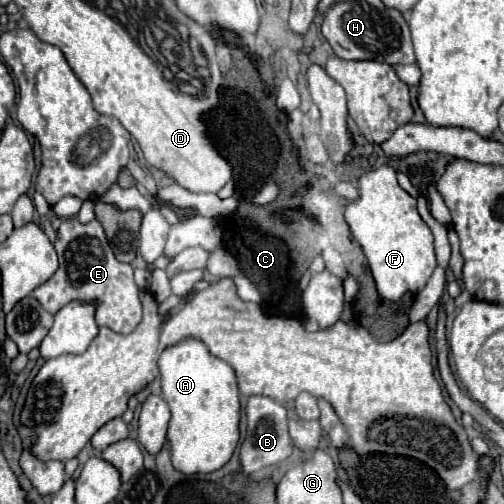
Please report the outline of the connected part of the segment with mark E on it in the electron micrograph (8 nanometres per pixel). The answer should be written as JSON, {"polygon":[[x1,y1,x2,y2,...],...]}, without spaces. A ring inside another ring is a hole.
{"polygon":[[73,217,73,219,65,219,65,221,61,223,59,231,57,231,55,251,57,251,57,255,59,255,59,269,55,271,55,275,53,275,49,281,45,281,43,285,39,285,39,287,35,289,35,293,31,293,31,295,35,295,35,297,37,297,37,301,39,301,39,303,49,311,49,313,57,313,63,305,67,305,67,303,69,303,69,301,73,301,73,299,97,299,97,301,99,301,99,307,97,307,97,325,99,325,99,327,109,327,111,331,121,333,121,335,129,335,129,333,133,333,133,331,135,331,135,327,137,327,137,325,141,323,141,319,143,319,141,301,139,301,139,287,137,287,137,285,135,285,135,281,133,281,133,269,131,269,131,265,127,265,127,263,119,263,119,261,115,259,115,255,113,255,113,251,111,251,111,247,109,247,109,241,107,241,107,237,105,237,105,231,103,231,101,223,99,223,97,219,93,219,93,221,89,221,89,223,79,223,75,217]]}

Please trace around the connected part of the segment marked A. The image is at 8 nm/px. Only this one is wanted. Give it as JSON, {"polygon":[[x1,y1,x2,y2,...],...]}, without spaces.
{"polygon":[[185,339,167,347,159,357,163,399,171,407,167,441,173,467,183,475,213,473,227,465,239,443,241,403,235,371,213,357,199,339]]}

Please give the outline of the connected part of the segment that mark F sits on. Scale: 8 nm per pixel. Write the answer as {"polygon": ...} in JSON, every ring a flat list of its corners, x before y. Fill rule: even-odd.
{"polygon":[[389,165,365,173,359,179,359,189,361,197,347,205,345,219,365,251,379,295,397,301,407,291,421,291,437,265,437,257,433,251,433,233,417,213,417,199,401,189,397,173]]}

